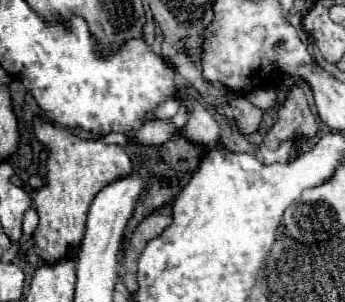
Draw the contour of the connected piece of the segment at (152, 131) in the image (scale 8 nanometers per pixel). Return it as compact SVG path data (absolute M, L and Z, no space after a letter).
M181 106L177 116L175 118L169 118L169 120L153 120L153 122L147 122L143 124L137 134L135 134L135 140L139 144L149 144L149 146L161 146L165 142L169 142L173 138L173 132L175 130L183 130L185 124L187 124L187 106Z

